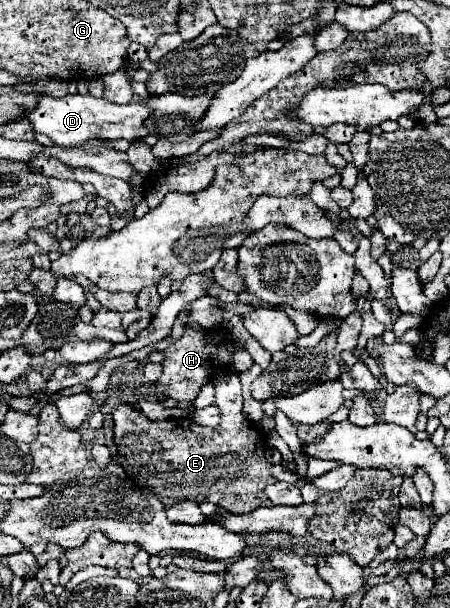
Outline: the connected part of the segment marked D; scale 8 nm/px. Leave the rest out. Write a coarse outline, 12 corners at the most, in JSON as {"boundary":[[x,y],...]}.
{"boundary":[[40,96],[22,112],[58,146],[148,134],[146,104]]}

